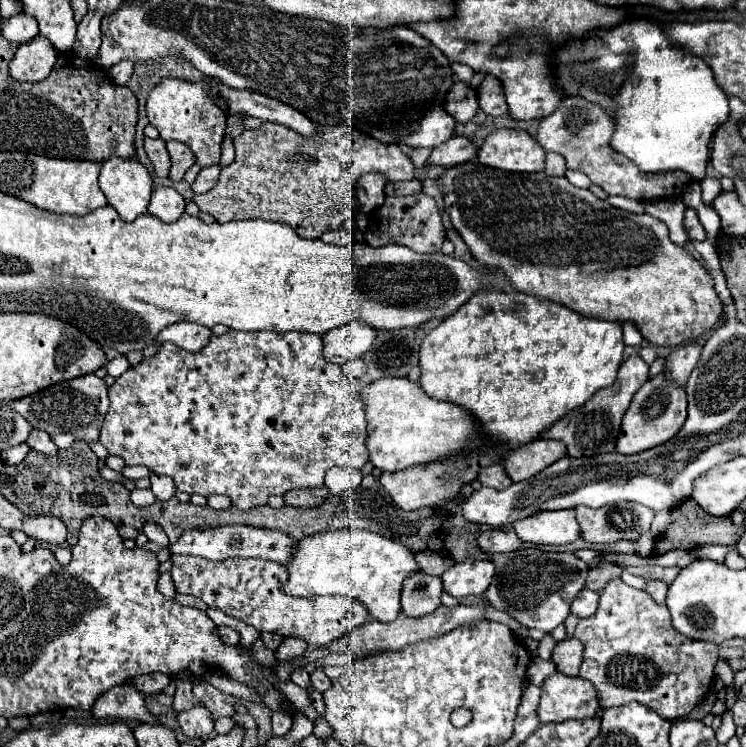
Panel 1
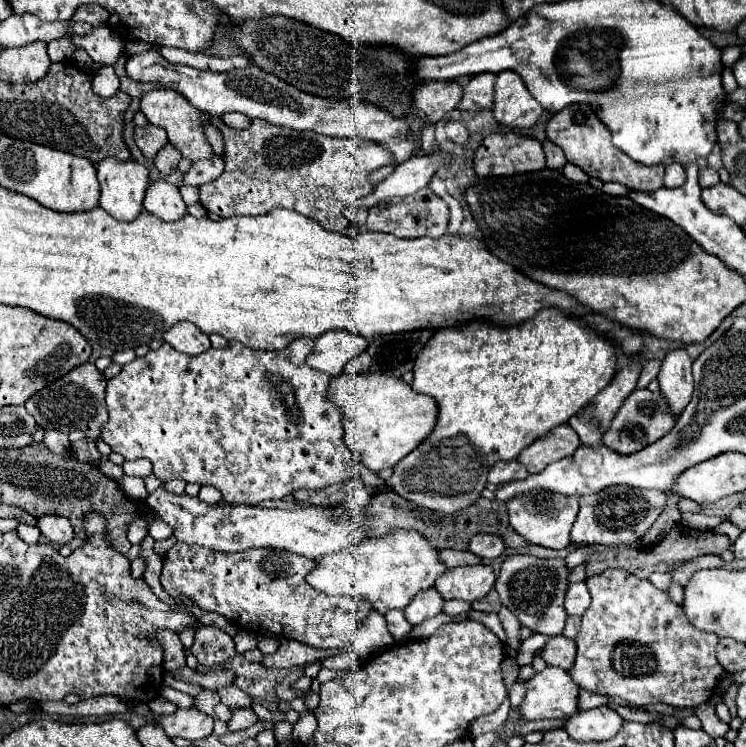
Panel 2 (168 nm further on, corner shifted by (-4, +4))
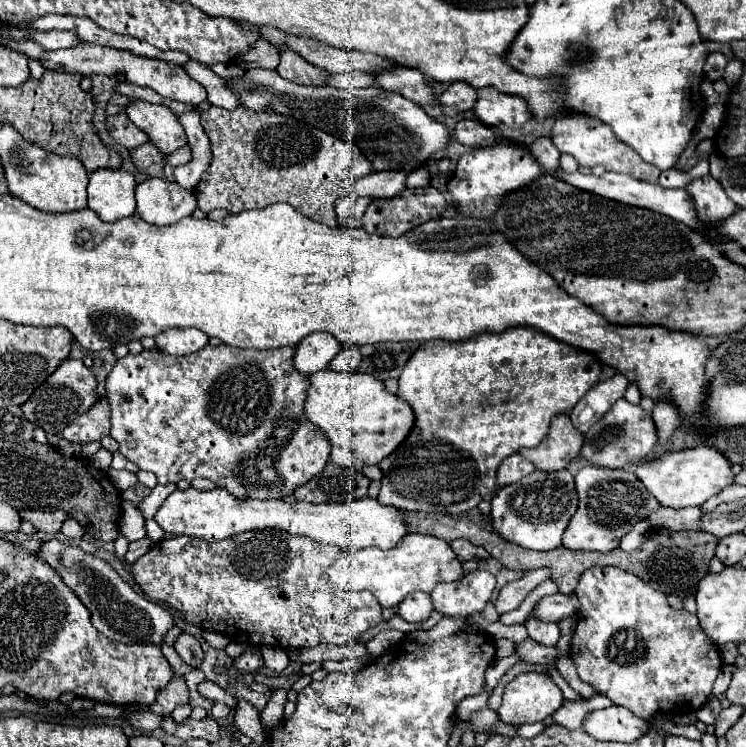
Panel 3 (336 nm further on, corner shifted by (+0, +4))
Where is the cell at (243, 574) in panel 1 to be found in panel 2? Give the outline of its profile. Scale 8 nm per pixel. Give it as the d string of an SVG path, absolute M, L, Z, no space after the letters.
M176 544L164 554L162 588L172 598L188 598L194 606L216 612L244 628L268 630L276 638L290 638L314 648L350 646L356 630L374 610L368 600L348 596L328 596L306 584L306 576L316 568L316 560L282 552L280 548L248 548L234 554L214 552L198 544Z

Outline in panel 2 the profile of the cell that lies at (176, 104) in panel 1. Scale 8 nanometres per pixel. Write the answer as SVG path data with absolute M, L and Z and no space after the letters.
M154 88L142 96L140 110L144 112L144 116L148 118L150 124L166 130L168 142L172 146L176 146L184 158L194 162L194 160L212 156L212 146L208 144L208 140L204 136L204 128L202 128L208 118L206 118L206 114L198 112L190 102L186 102L186 98L182 98L182 94L178 94L170 88Z

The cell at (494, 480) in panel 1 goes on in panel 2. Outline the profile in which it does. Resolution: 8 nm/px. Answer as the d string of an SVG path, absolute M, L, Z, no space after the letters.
M518 460L496 462L492 466L492 470L488 472L488 482L494 486L502 486L502 484L510 484L514 480L524 480L526 476L528 476L528 470Z

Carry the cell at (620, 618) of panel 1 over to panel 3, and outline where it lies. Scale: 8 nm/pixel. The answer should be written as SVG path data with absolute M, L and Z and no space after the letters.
M616 566L588 568L582 574L574 594L580 600L580 610L576 616L578 624L572 636L570 658L574 660L582 682L592 684L602 696L608 696L614 704L632 710L640 718L650 718L678 708L698 710L706 704L712 684L720 672L718 650L710 636L702 632L694 614L674 610L662 592Z

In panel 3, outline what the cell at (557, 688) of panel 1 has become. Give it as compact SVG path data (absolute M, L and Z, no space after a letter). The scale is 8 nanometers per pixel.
M528 672L516 676L506 688L498 716L504 724L520 726L542 722L564 704L562 690L548 674Z

